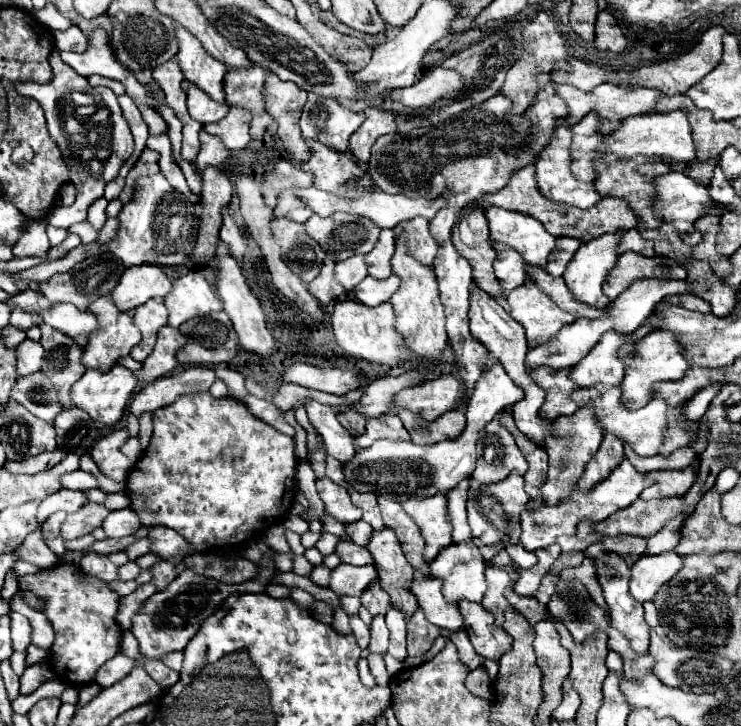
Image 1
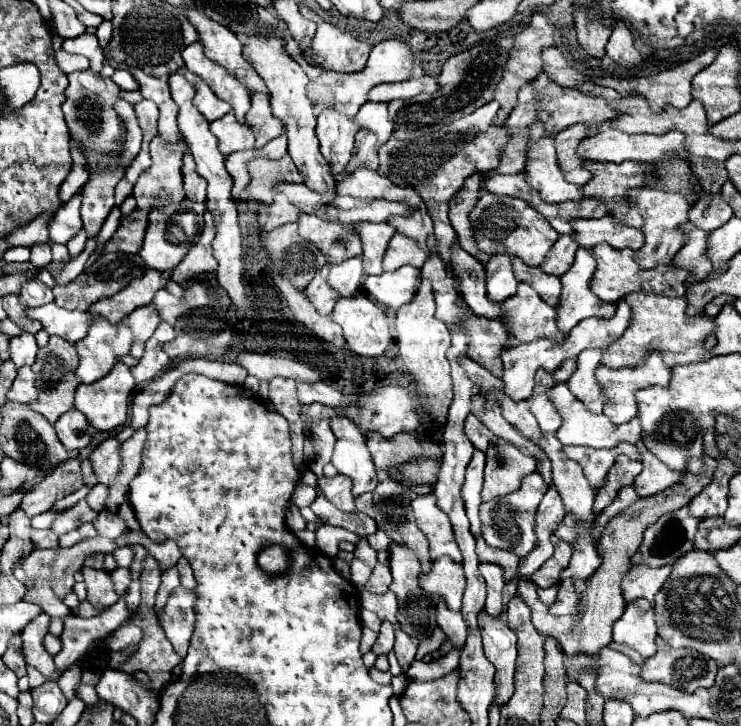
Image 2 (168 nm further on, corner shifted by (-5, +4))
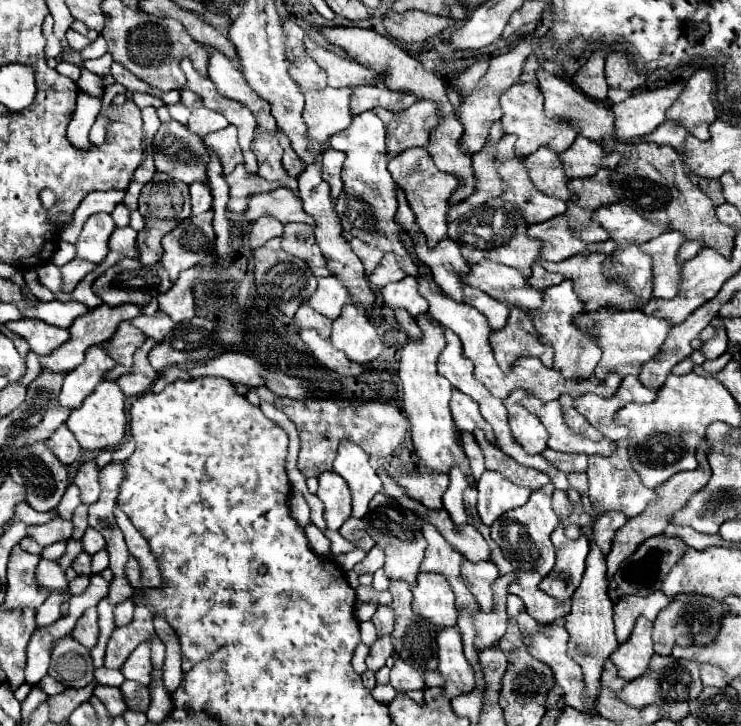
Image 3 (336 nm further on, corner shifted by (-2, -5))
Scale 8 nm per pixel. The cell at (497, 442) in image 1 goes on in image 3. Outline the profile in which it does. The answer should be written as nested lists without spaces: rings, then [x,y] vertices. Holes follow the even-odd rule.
[[[485,471],[477,485],[479,499],[477,499],[477,513],[485,525],[493,525],[503,513],[517,509],[527,503],[529,491],[527,487],[519,487],[503,475],[497,475],[495,471]]]

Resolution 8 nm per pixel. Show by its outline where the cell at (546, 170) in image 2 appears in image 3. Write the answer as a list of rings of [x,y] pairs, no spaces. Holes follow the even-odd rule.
[[[505,134],[499,139],[499,143],[497,143],[497,153],[495,153],[495,157],[497,157],[497,173],[499,173],[499,177],[503,179],[501,199],[503,199],[505,203],[517,207],[517,209],[521,211],[523,219],[525,219],[529,225],[533,225],[533,223],[543,223],[543,221],[547,221],[547,219],[551,219],[551,217],[555,217],[555,215],[563,215],[565,209],[567,209],[565,201],[543,195],[543,193],[535,187],[535,183],[531,183],[531,179],[529,179],[529,175],[527,175],[527,171],[525,171],[525,167],[523,167],[523,161],[521,161],[519,157],[515,157],[514,146],[516,139],[517,137],[515,135]]]

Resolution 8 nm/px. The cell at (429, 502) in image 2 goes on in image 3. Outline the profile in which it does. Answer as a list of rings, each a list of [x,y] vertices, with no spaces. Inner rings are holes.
[[[423,525],[423,537],[427,539],[427,551],[425,551],[425,559],[421,563],[421,571],[443,575],[449,581],[453,593],[457,595],[457,607],[459,609],[467,607],[475,615],[479,611],[479,607],[461,577],[461,553],[457,553],[443,539],[443,535],[431,525]]]

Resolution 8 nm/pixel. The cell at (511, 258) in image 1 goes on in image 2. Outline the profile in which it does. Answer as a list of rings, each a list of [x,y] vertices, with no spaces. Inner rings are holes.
[[[492,254],[486,264],[486,276],[486,290],[494,302],[504,302],[518,286],[510,254]]]

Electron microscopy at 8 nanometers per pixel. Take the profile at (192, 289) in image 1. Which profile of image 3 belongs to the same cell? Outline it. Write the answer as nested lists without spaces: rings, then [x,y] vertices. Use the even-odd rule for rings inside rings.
[[[157,311],[155,317],[147,317],[147,315],[139,315],[135,319],[131,319],[131,325],[135,325],[139,331],[143,331],[145,337],[155,339],[157,343],[163,341],[163,337],[171,331],[171,327],[175,327],[175,323],[161,311]]]

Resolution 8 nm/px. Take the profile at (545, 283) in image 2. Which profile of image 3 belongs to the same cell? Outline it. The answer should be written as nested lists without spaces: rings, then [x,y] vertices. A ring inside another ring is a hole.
[[[487,259],[469,265],[467,275],[463,275],[463,283],[477,287],[493,299],[501,299],[507,305],[539,309],[543,303],[541,291],[531,287],[525,281],[525,277],[519,275],[519,271]]]

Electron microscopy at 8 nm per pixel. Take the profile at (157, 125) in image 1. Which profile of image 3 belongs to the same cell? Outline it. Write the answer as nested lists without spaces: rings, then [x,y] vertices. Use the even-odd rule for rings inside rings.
[[[157,173],[153,177],[153,181],[149,181],[139,197],[139,211],[143,215],[147,215],[147,227],[143,229],[143,241],[139,241],[139,251],[141,257],[139,261],[143,265],[155,265],[159,263],[159,259],[163,257],[163,247],[161,247],[161,239],[165,233],[169,233],[179,221],[187,219],[191,215],[191,197],[189,197],[189,187],[181,181],[171,181],[169,175]]]

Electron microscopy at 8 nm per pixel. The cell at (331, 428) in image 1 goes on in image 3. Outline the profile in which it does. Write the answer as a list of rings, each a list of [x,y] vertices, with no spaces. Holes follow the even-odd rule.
[[[343,441],[339,443],[333,471],[349,483],[353,493],[353,517],[363,517],[369,509],[369,501],[381,491],[381,479],[369,465],[369,455],[359,445]]]

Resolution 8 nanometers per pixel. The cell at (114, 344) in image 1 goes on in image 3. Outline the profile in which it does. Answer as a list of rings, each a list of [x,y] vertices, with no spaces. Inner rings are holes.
[[[103,345],[89,347],[85,361],[69,371],[63,381],[63,389],[59,393],[59,403],[67,409],[77,409],[87,395],[95,389],[99,381],[103,381],[103,375],[113,369],[117,363],[107,355]]]

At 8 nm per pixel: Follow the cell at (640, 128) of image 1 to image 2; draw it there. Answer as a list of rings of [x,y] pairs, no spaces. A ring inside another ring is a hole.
[[[604,122],[598,134],[586,138],[586,142],[578,146],[578,154],[582,154],[584,160],[594,160],[594,162],[614,162],[614,164],[620,164],[624,160],[656,162],[656,160],[662,160],[664,156],[682,154],[686,148],[684,140],[686,140],[686,134],[680,130],[670,130],[666,134],[626,134],[622,130],[616,130],[612,122]]]

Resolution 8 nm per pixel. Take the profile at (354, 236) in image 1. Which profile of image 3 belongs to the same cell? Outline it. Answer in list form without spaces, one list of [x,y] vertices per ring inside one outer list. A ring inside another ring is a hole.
[[[305,223],[285,225],[283,235],[281,235],[281,249],[291,257],[303,259],[315,277],[331,275],[327,271],[327,265],[325,265],[325,259],[323,259],[319,247],[315,243],[311,225],[305,225]]]

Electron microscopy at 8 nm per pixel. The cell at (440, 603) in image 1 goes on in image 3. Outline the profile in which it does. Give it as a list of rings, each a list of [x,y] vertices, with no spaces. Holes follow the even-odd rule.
[[[449,627],[443,629],[437,635],[437,645],[439,645],[439,673],[445,679],[443,695],[447,695],[447,699],[453,699],[457,695],[469,693],[475,687],[475,673],[471,663],[467,661],[467,657],[463,655],[463,643],[461,643],[461,635],[457,629]]]

